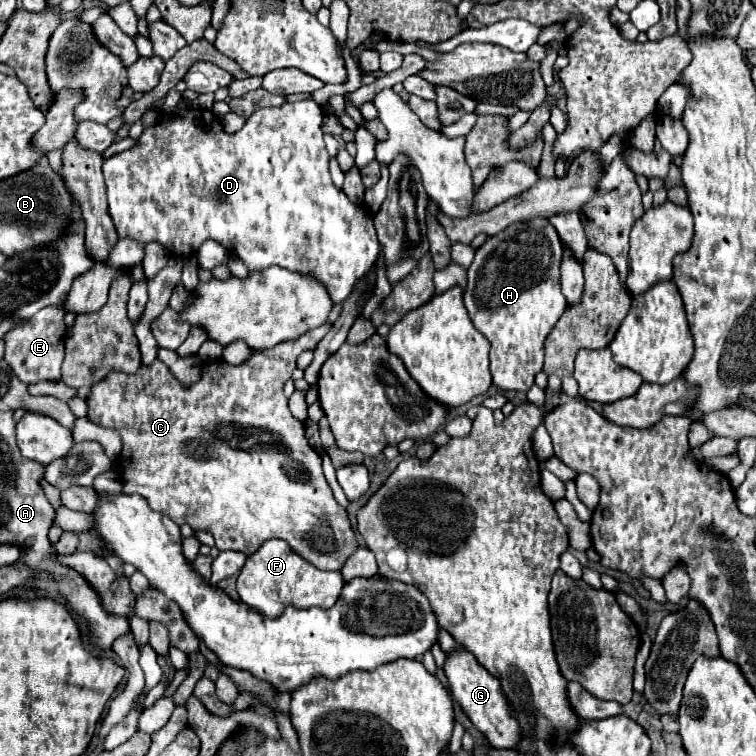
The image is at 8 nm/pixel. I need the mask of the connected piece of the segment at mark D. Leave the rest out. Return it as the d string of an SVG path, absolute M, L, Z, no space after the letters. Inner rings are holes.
M175 88L167 98L157 100L149 110L159 112L163 104L161 110L171 112L171 122L146 128L132 148L103 162L109 214L119 238L133 238L143 244L159 242L167 252L183 258L197 252L205 240L215 240L243 260L251 272L281 266L317 278L327 288L331 302L341 304L351 294L353 284L377 260L379 242L367 210L351 204L331 180L329 154L321 132L321 106L313 100L301 100L279 108L259 108L243 130L227 134L209 110L179 110L179 100L181 94Z

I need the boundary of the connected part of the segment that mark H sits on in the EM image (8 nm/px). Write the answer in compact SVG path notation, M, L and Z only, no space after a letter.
M533 218L533 220L527 220L527 222L519 222L517 228L519 228L519 246L515 244L515 248L513 248L513 246L509 248L509 242L507 242L507 250L501 254L503 244L497 240L499 236L495 236L495 238L491 236L491 238L475 252L475 260L473 260L473 264L469 266L469 270L467 270L469 284L467 284L467 290L465 290L465 308L467 308L467 312L469 312L469 318L471 318L473 326L475 326L475 328L489 340L489 344L491 344L491 376L493 376L493 384L495 384L497 388L501 388L501 390L521 390L521 392L527 392L527 390L533 386L533 382L535 382L535 374L541 372L541 368L543 368L543 342L545 342L545 338L549 336L549 332L553 330L553 326L557 324L557 320L563 316L563 312L565 312L565 308L567 308L567 300L565 300L565 296L563 296L563 292L561 292L561 274L559 274L559 266L561 266L561 258L563 258L563 244L559 242L559 236L555 234L555 228L549 224L547 218Z

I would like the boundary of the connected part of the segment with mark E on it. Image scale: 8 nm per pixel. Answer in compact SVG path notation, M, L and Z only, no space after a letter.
M63 304L43 308L31 318L31 322L25 322L21 326L15 326L5 336L5 362L13 368L17 378L25 384L35 384L41 380L57 382L61 380L61 362L63 362L63 342L67 328L63 326Z

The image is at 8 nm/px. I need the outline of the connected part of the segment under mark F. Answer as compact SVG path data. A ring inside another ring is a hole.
M283 540L263 542L255 554L247 556L247 562L237 578L237 592L241 602L267 618L279 618L285 606L331 608L337 602L341 588L341 572L323 572L319 568L313 568Z

